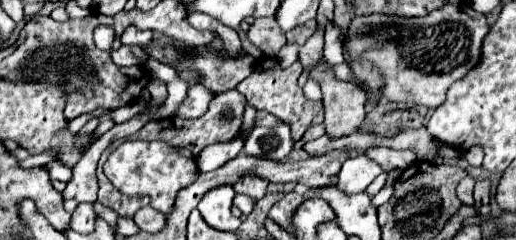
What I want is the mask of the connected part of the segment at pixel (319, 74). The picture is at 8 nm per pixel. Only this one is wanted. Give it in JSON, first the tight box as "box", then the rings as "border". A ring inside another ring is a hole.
{"box":[309,59,367,137],"border":[[[321,59],[315,67],[309,69],[309,79],[317,81],[323,91],[323,105],[325,105],[325,129],[329,137],[343,137],[363,123],[365,119],[365,103],[367,93],[363,87],[341,81],[335,77],[333,67]]]}

